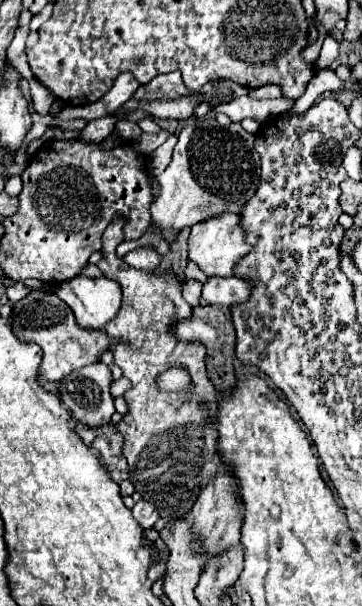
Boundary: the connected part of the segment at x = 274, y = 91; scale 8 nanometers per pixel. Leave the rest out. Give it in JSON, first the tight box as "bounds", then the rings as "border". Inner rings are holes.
{"bounds":[248,86,282,100],"border":[[[266,86],[266,88],[252,88],[250,92],[248,92],[248,96],[252,96],[252,98],[258,98],[258,100],[268,100],[268,98],[278,98],[278,96],[282,96],[282,92],[280,92],[280,88],[278,86]]]}

